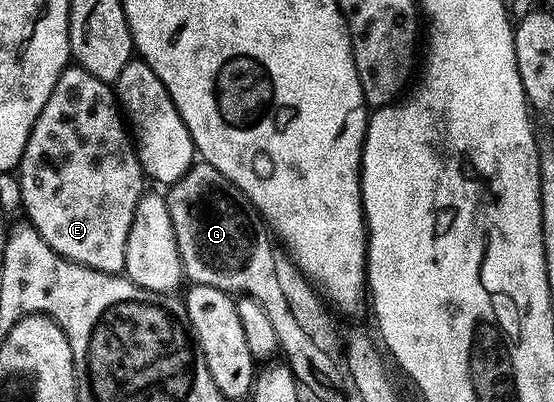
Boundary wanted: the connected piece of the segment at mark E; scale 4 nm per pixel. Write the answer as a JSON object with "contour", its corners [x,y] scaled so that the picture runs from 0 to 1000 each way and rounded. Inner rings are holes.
{"contour":[[[143,164],[116,172],[105,214],[58,316],[36,396],[32,445],[40,473],[36,505],[42,535],[51,535],[45,537],[49,555],[65,565],[74,592],[106,637],[177,677],[224,677],[227,607],[245,515],[264,475],[264,440],[208,226],[190,201],[170,194],[170,184]]]}

